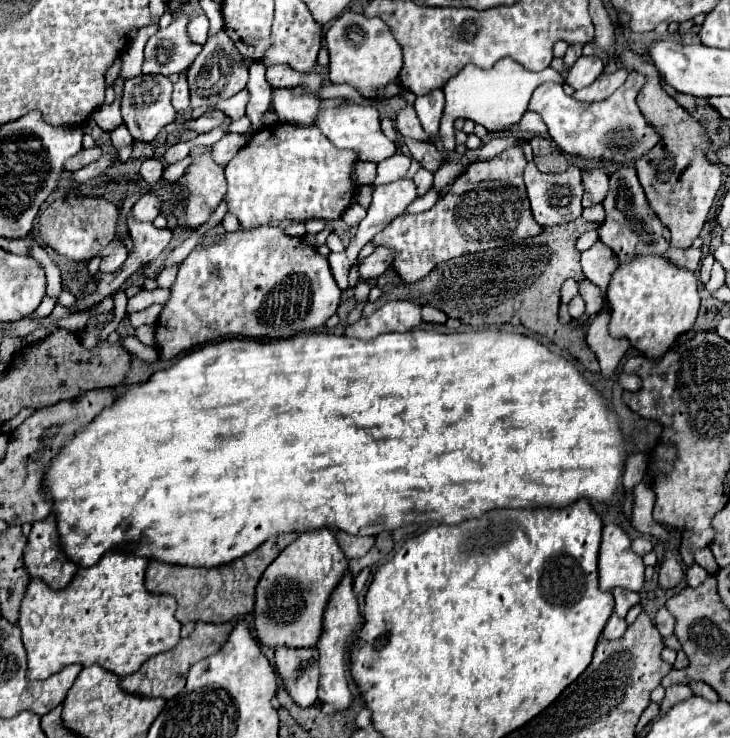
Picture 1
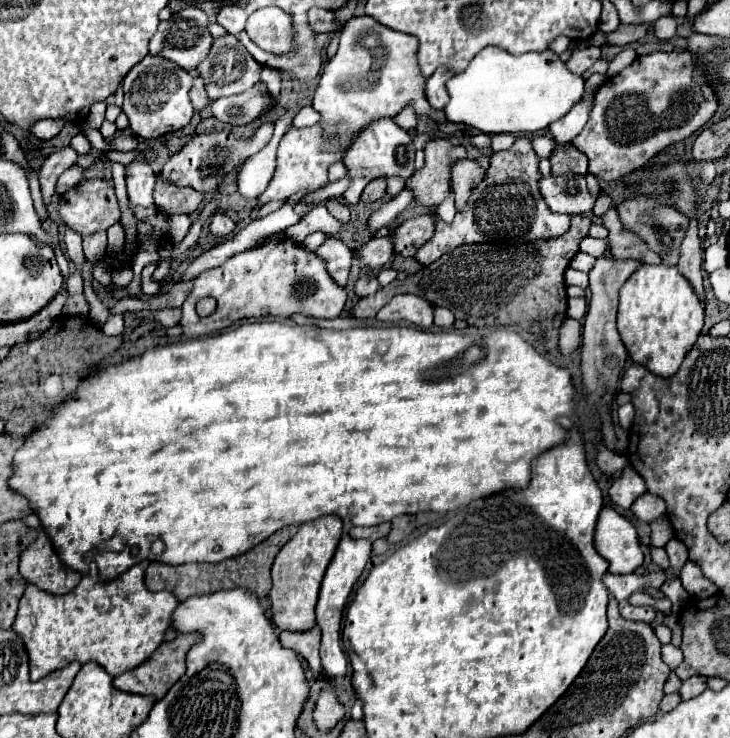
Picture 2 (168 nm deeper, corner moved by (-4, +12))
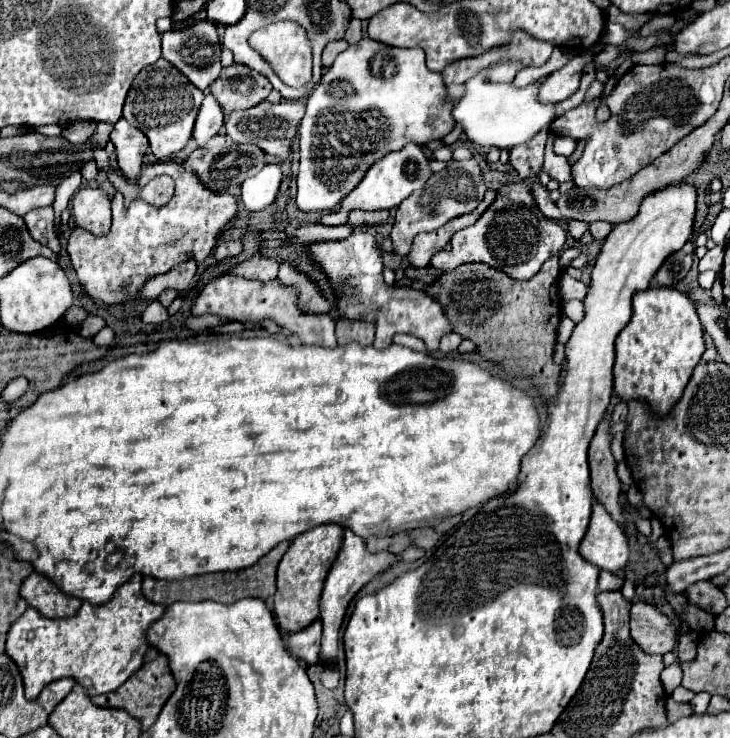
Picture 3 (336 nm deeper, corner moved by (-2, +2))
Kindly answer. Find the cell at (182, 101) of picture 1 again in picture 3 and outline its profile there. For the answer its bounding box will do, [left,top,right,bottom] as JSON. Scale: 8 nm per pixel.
[194,94,224,146]

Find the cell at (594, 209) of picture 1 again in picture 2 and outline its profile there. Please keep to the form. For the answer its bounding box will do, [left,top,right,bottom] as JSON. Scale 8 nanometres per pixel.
[602,210,640,260]

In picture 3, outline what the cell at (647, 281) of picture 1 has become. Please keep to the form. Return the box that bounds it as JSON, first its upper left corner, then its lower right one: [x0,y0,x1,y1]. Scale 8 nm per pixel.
[614,286,704,416]

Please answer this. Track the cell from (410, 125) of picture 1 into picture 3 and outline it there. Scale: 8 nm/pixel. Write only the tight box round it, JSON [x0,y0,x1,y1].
[390,158,486,256]

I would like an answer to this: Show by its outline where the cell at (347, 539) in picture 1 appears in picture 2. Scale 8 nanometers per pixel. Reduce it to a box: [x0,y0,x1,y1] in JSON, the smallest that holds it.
[350,522,392,540]

